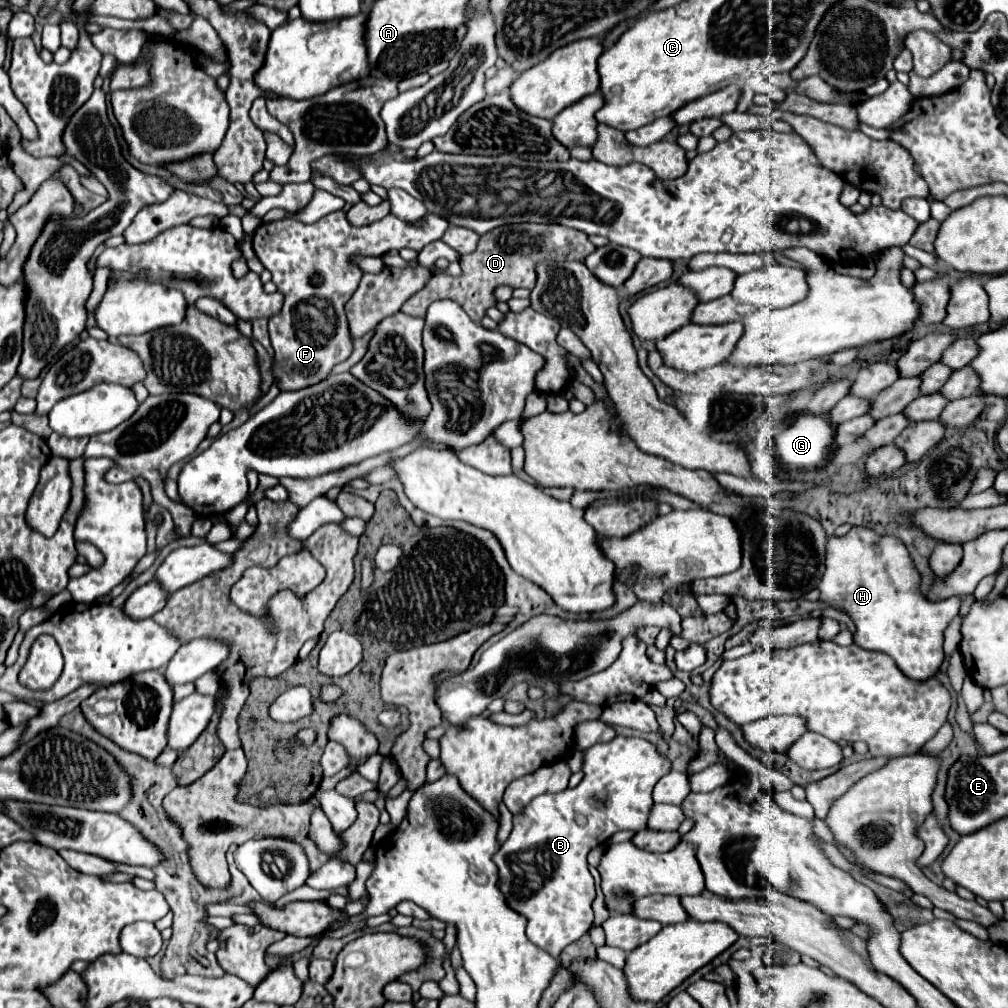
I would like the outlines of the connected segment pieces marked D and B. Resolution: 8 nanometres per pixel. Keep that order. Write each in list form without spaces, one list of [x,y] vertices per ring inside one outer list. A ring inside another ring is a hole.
[[[516,223],[516,225],[502,225],[488,233],[484,233],[478,241],[474,253],[462,255],[462,275],[434,275],[432,281],[424,287],[424,291],[412,295],[404,305],[402,311],[408,315],[424,317],[426,309],[432,301],[438,299],[452,299],[456,301],[472,321],[480,323],[486,309],[496,305],[494,287],[510,285],[510,287],[526,287],[532,289],[536,283],[536,265],[546,259],[554,261],[584,261],[596,247],[590,243],[588,235],[564,225],[556,223]]]
[[[616,737],[610,743],[600,743],[584,753],[584,779],[574,787],[566,789],[564,793],[556,795],[540,795],[532,803],[526,805],[524,811],[514,815],[514,827],[506,843],[494,855],[494,863],[500,869],[500,891],[508,899],[508,905],[516,909],[520,915],[528,917],[528,939],[536,943],[540,949],[550,953],[554,959],[560,961],[560,953],[566,945],[578,941],[592,925],[594,911],[592,901],[596,897],[594,877],[588,871],[586,855],[596,845],[608,841],[618,831],[640,831],[648,823],[652,801],[652,789],[662,775],[672,769],[672,763],[666,755],[662,755],[656,745],[642,737]],[[606,793],[604,809],[596,809],[588,805],[588,799],[594,795]]]

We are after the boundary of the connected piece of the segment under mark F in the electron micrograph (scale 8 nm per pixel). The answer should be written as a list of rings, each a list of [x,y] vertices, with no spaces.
[[[334,211],[322,217],[320,221],[312,225],[304,225],[294,219],[282,219],[282,221],[272,221],[272,223],[262,223],[252,239],[254,239],[254,251],[260,263],[272,273],[272,281],[276,283],[278,291],[284,293],[284,307],[280,311],[280,317],[272,317],[268,321],[268,331],[270,331],[270,341],[276,351],[274,355],[274,377],[278,379],[278,385],[282,391],[296,391],[308,385],[314,385],[328,377],[330,369],[344,361],[352,353],[352,339],[348,333],[348,323],[344,315],[344,303],[354,295],[358,289],[362,271],[358,267],[348,263],[350,255],[384,255],[386,251],[392,249],[402,249],[410,247],[414,251],[420,251],[424,245],[440,239],[444,231],[448,229],[448,221],[442,217],[428,213],[424,217],[424,223],[420,225],[404,225],[396,215],[386,215],[384,219],[368,225],[368,227],[354,227],[348,223],[344,211]]]

